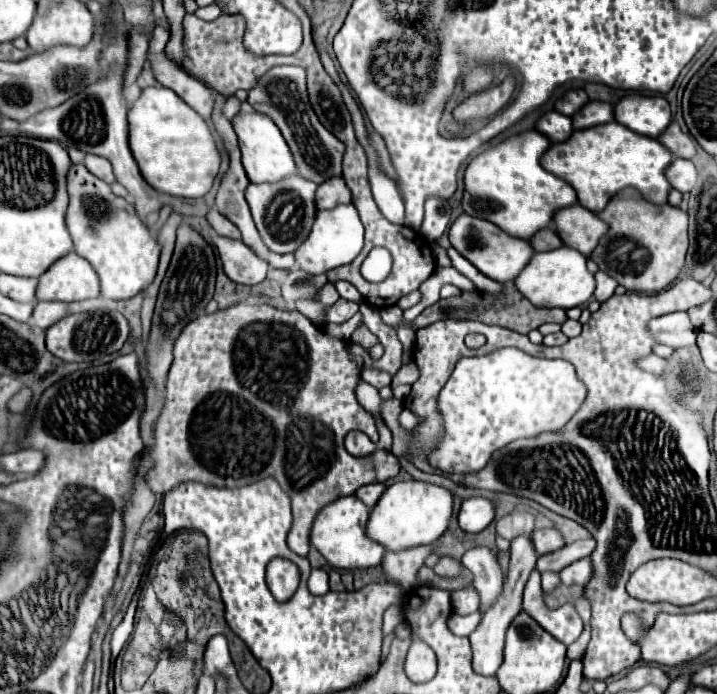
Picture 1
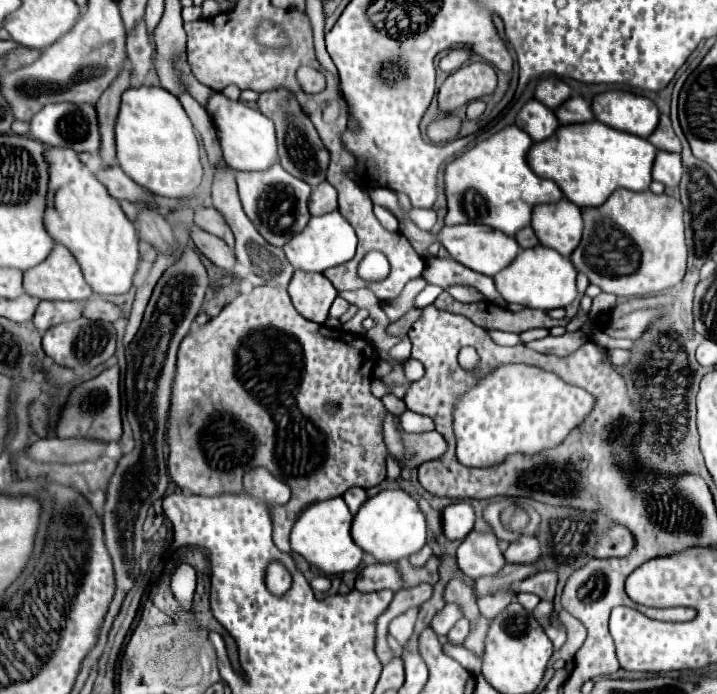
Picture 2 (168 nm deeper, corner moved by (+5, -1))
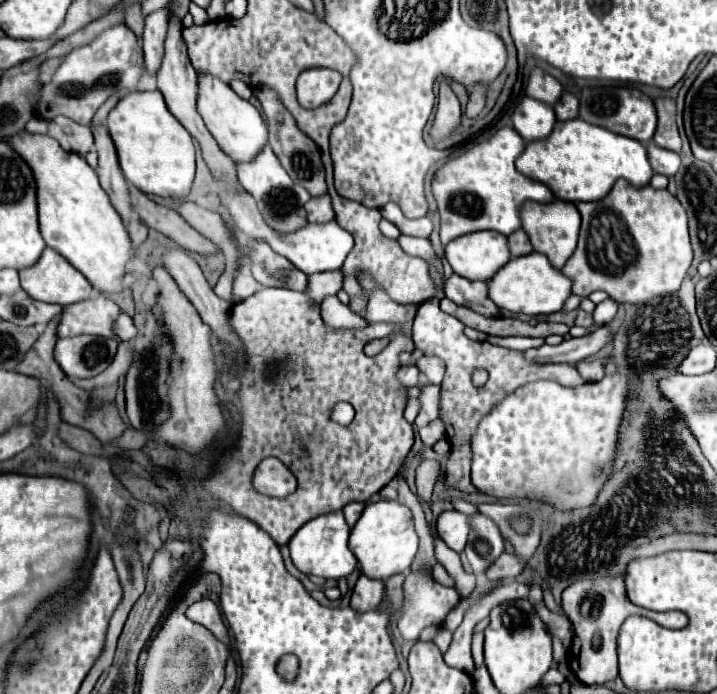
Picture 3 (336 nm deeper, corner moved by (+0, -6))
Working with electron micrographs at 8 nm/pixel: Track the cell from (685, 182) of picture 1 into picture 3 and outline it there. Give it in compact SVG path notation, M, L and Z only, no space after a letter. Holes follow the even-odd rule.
M653 142L647 144L647 152L649 152L649 162L651 162L653 172L663 174L663 176L675 176L677 168L681 164L677 152L657 148L657 144L653 144Z

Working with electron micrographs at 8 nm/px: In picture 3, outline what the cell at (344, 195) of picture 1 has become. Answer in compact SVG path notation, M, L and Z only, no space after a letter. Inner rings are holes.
M329 194L311 198L305 204L305 210L307 210L307 222L311 222L311 224L323 224L323 222L331 222L335 218Z

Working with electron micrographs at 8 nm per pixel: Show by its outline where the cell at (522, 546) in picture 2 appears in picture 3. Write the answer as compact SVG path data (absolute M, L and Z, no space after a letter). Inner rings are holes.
M501 554L493 566L489 566L489 572L485 576L489 576L489 580L511 580L517 574L523 572L523 562L515 556L515 554Z

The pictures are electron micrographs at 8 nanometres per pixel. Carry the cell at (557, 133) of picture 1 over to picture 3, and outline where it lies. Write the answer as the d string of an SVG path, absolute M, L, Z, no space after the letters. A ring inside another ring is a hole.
M525 96L519 102L519 106L511 116L513 128L519 132L519 136L523 136L525 142L549 136L549 132L555 126L555 120L557 118L555 118L553 106L541 104L529 96Z

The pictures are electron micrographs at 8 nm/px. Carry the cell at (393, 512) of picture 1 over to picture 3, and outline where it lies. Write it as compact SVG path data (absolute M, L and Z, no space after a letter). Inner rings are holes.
M389 500L367 504L361 518L353 526L349 538L349 548L359 560L361 574L375 580L387 580L393 574L407 574L417 554L417 546L419 538L413 528L411 510L401 502L389 502Z

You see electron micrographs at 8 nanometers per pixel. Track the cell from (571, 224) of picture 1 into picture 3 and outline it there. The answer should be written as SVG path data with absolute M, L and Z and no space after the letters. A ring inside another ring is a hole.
M529 200L529 204L525 204L525 208L521 208L521 228L527 232L527 236L533 244L533 250L545 254L557 270L563 268L563 264L569 260L571 252L577 246L579 224L581 224L581 216L573 202L553 200L549 204L537 204L537 202Z

